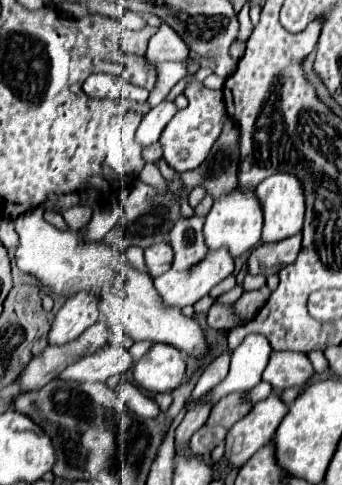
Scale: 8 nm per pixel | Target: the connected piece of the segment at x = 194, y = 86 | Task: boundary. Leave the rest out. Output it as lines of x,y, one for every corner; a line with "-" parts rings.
190,80
190,84
186,84
184,96
190,102
188,108
178,110
178,114
172,118
172,122
168,124
168,128
162,132
159,139
162,144
163,159
176,172
198,168
204,162
204,158
208,156
208,150
212,148
216,138
220,136
220,130
224,126
224,118
228,118
220,90
206,90
200,82

